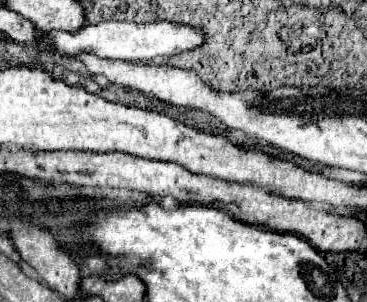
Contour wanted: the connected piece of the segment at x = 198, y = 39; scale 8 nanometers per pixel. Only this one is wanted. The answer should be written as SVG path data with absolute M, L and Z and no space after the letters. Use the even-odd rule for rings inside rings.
M154 20L154 22L100 22L94 26L84 26L78 32L48 32L42 36L46 44L54 46L58 54L78 56L78 54L94 54L98 58L108 60L152 60L152 58L170 58L186 50L194 50L206 42L206 32L202 28L194 28L190 24L178 24L170 20Z

